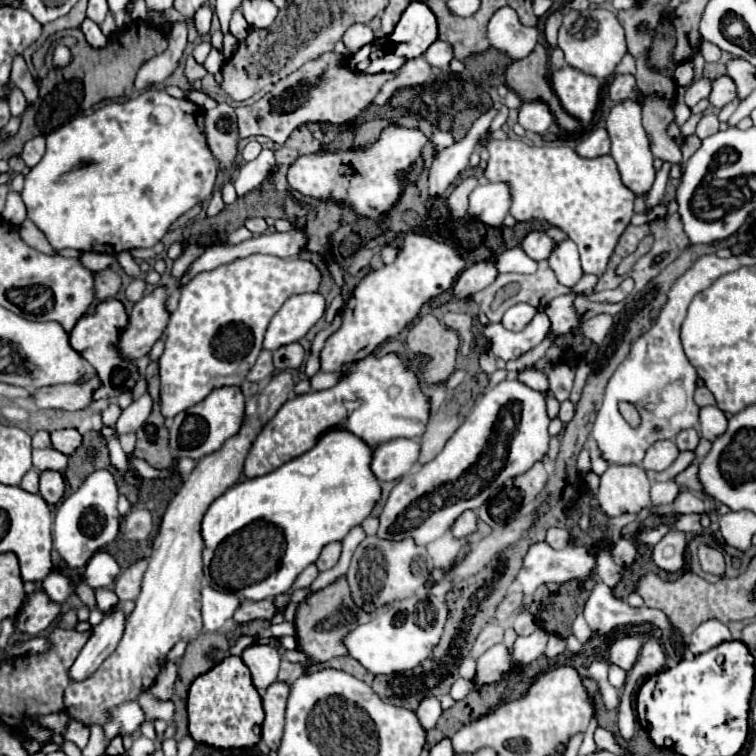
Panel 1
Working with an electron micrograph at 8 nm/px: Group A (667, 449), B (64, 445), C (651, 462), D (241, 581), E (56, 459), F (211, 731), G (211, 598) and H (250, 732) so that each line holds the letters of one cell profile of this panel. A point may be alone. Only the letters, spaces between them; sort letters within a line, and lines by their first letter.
A C
B
D
E
F H
G

